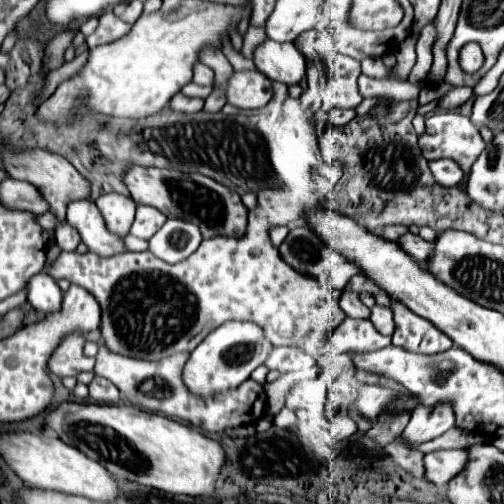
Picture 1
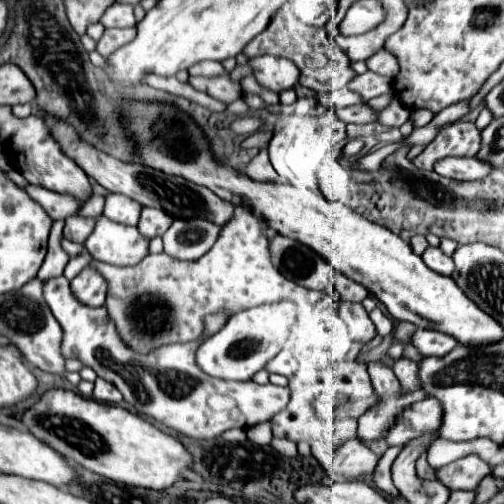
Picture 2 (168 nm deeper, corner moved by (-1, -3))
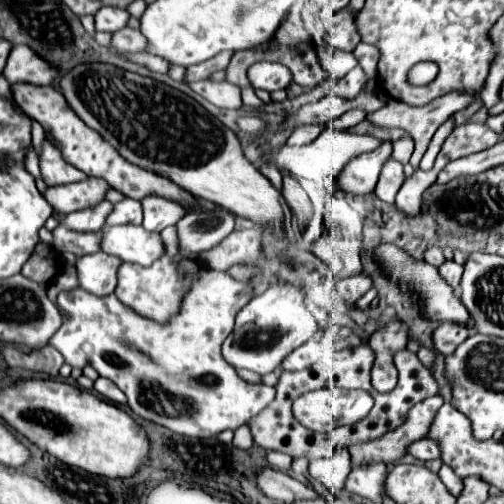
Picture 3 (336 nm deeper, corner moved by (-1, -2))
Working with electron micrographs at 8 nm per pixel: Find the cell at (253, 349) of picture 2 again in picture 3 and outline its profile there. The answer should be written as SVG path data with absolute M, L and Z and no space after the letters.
M278 283L268 287L262 295L254 297L236 317L234 333L224 341L222 355L232 367L244 367L266 375L274 371L286 355L306 343L316 333L316 319L306 309L304 293L292 283Z

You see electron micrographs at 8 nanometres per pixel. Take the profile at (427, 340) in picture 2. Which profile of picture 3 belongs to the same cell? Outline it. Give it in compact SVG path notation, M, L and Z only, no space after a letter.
M442 323L434 331L434 343L436 349L444 355L450 355L460 343L464 343L470 335L470 327L460 325L460 323Z

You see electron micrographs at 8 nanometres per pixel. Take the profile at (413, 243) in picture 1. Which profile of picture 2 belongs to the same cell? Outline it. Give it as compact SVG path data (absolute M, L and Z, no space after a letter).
M428 246L424 252L422 252L422 260L428 268L436 270L438 274L448 274L454 270L454 264L452 264L452 258L446 256L440 248L434 248L434 246Z

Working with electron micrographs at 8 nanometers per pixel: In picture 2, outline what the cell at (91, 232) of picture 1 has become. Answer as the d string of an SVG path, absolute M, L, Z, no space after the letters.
M106 216L96 218L96 226L84 246L94 260L114 266L138 264L148 254L148 240L140 236L138 228L116 224Z

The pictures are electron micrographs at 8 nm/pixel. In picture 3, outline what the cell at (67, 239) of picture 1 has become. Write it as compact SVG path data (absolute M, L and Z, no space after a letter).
M102 201L96 207L68 213L62 219L62 225L74 231L100 231L106 223L106 217L112 213L112 207L114 205L110 201Z

